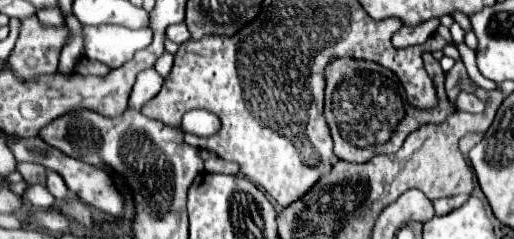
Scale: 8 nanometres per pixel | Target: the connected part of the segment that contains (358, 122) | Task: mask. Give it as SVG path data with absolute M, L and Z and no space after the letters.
M423 52L425 70L429 72L435 92L437 92L437 104L433 108L413 108L405 100L405 88L401 88L401 82L393 72L387 68L355 60L355 58L337 58L327 64L325 68L325 120L329 124L335 148L333 154L339 160L345 162L367 162L377 154L395 154L407 134L417 130L421 124L427 122L443 122L451 114L451 104L445 96L445 74L439 66L439 62L431 56L431 52Z

